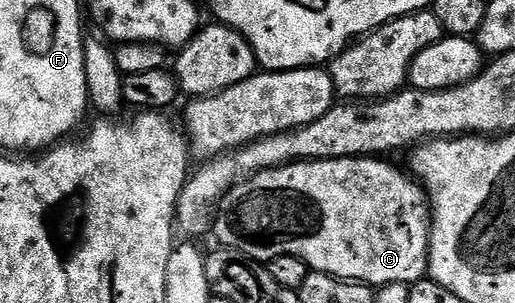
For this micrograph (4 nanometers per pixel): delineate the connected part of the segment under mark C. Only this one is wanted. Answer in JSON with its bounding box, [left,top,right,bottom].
[214,155,432,287]

